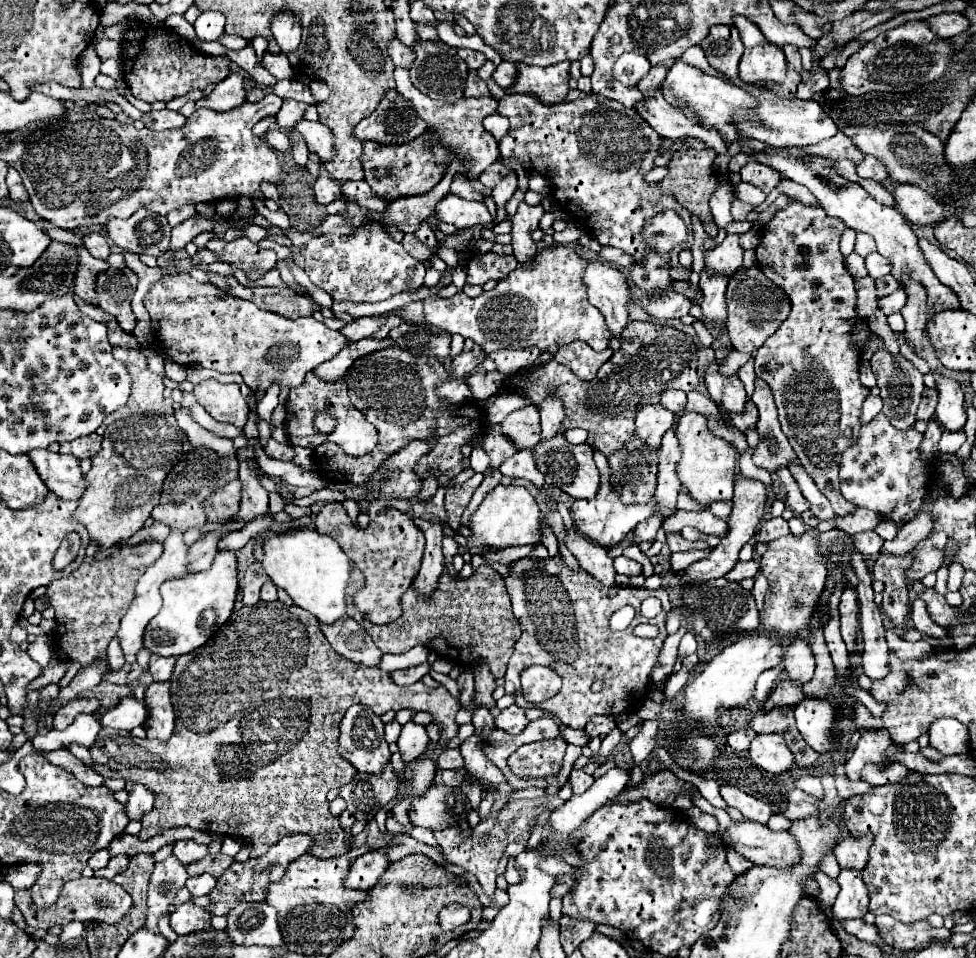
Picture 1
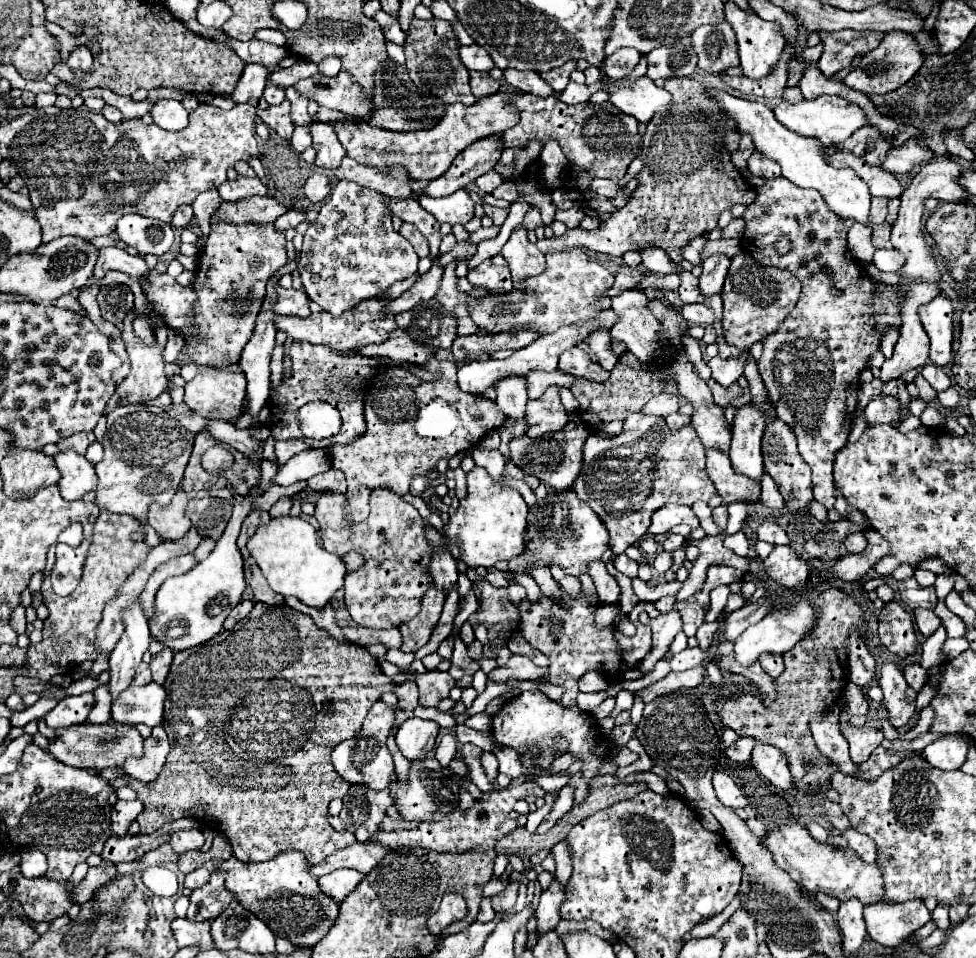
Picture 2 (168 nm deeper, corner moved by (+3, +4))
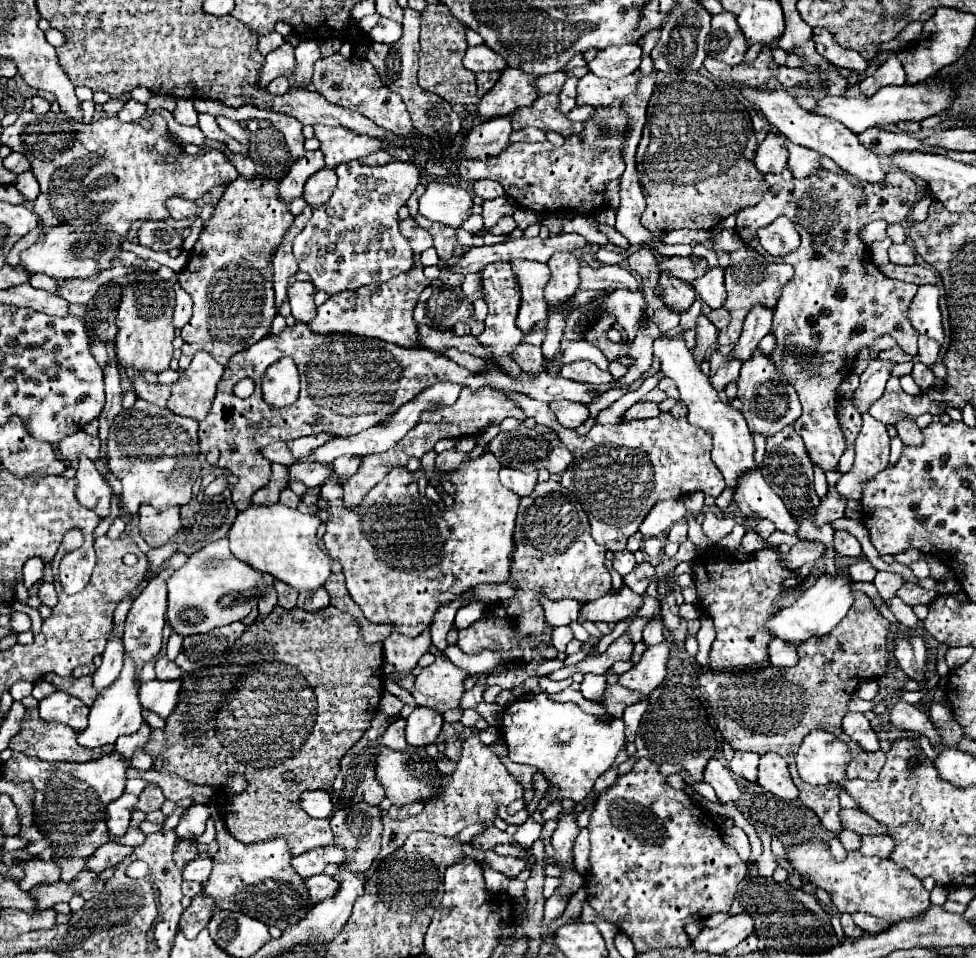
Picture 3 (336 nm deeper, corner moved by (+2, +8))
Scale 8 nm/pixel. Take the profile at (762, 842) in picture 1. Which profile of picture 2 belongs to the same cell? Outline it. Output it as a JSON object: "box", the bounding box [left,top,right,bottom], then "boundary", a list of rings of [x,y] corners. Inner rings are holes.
{"box":[762,823,884,905],"boundary":[[[802,823],[772,829],[762,843],[770,849],[776,865],[782,867],[798,885],[806,887],[808,893],[822,891],[834,895],[838,901],[856,897],[864,905],[884,901],[884,879],[876,863],[864,863],[850,847],[834,847],[816,841]]]}

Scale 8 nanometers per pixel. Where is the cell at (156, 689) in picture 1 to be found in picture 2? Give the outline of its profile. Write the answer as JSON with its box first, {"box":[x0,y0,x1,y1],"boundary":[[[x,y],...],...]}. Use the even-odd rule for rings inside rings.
{"box":[124,725,170,785],"boundary":[[[158,725],[152,729],[152,735],[144,741],[144,755],[138,759],[138,763],[124,763],[124,771],[134,779],[142,781],[144,785],[150,785],[162,771],[168,753],[170,753],[168,737],[162,725]]]}

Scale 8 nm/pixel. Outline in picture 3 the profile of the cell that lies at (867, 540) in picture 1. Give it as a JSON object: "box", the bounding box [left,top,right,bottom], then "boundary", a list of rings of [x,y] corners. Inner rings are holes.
{"box":[835,531,861,557],"boundary":[[[835,531],[835,551],[847,557],[861,557],[861,543],[849,531]]]}

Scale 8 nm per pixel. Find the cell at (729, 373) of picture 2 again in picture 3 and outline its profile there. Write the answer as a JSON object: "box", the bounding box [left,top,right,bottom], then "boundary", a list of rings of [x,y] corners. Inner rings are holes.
{"box":[727,307,773,363],"boundary":[[[753,307],[753,311],[749,311],[745,323],[743,323],[743,333],[735,345],[735,349],[727,355],[729,361],[737,359],[741,363],[749,361],[757,349],[757,343],[771,331],[771,319],[773,313],[767,307]]]}

